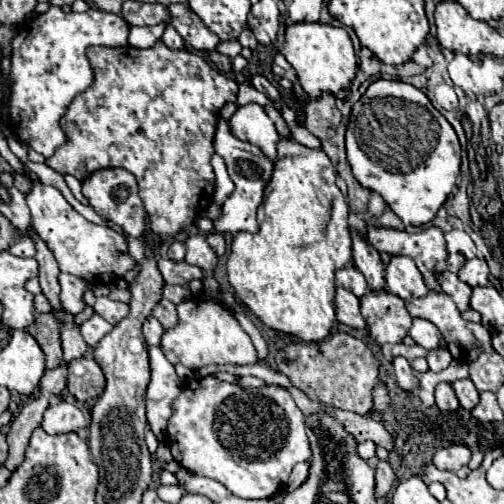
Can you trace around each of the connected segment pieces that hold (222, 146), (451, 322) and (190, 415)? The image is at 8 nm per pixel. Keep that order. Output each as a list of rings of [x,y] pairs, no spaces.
[[[223,118],[219,120],[213,144],[215,144],[215,152],[219,156],[223,156],[225,164],[227,164],[229,176],[235,182],[235,190],[225,200],[225,204],[221,206],[223,208],[223,218],[219,218],[215,222],[215,232],[231,232],[231,234],[237,234],[237,232],[257,232],[259,226],[257,226],[255,214],[257,214],[257,208],[259,208],[259,204],[263,200],[263,190],[265,190],[265,186],[269,184],[269,180],[273,176],[273,162],[255,144],[237,140],[231,134],[231,130],[227,130],[225,122],[227,120],[223,120]]]
[[[429,292],[429,294],[423,296],[423,298],[411,298],[411,300],[407,300],[405,306],[407,306],[407,310],[409,310],[409,314],[411,314],[413,318],[429,320],[429,322],[433,322],[433,324],[439,328],[443,340],[447,342],[447,348],[449,348],[451,356],[453,356],[457,362],[469,364],[469,362],[477,360],[477,356],[479,356],[481,352],[493,352],[489,330],[485,330],[483,324],[475,324],[475,322],[463,320],[461,314],[459,314],[459,310],[455,308],[453,300],[451,300],[447,294],[443,294],[443,292],[441,292],[441,294]]]
[[[213,376],[189,380],[173,402],[167,444],[175,462],[221,482],[239,498],[271,498],[285,488],[291,468],[311,456],[305,416],[291,394],[275,384],[241,388]]]

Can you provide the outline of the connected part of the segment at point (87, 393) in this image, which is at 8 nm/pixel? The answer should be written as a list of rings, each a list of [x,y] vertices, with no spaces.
[[[77,358],[69,364],[69,378],[67,378],[69,392],[79,400],[97,400],[105,388],[105,376],[99,364],[93,358]]]

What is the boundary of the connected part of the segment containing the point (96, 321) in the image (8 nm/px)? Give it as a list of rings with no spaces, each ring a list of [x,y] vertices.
[[[97,312],[87,322],[81,324],[81,334],[89,346],[95,346],[111,330],[113,330],[113,326],[105,318],[101,318]]]

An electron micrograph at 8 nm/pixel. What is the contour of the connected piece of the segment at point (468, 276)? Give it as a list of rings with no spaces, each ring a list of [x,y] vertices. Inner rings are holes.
[[[481,258],[467,260],[465,266],[459,270],[459,278],[465,284],[469,284],[471,288],[475,288],[475,286],[487,286],[487,282],[489,282],[489,266]]]

